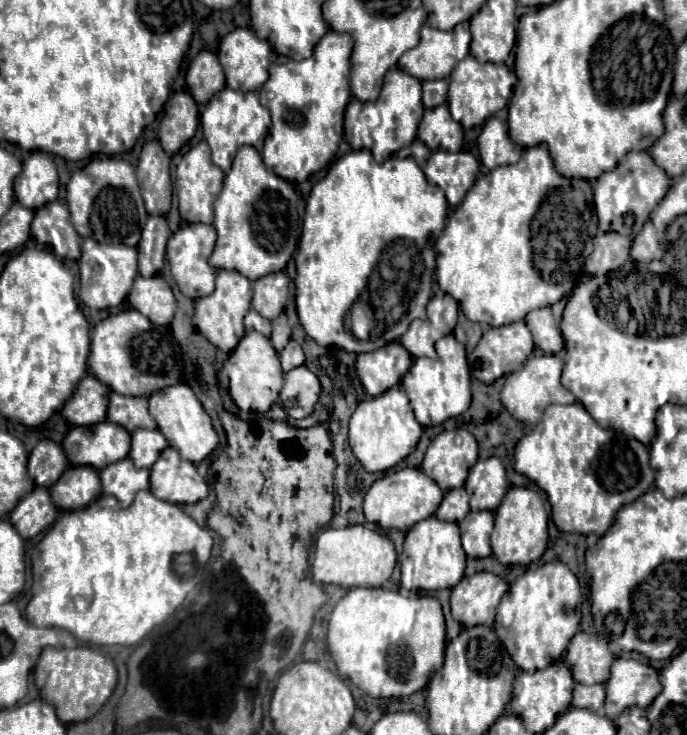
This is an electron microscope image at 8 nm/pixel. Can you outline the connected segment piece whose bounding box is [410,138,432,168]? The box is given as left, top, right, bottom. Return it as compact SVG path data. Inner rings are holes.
M418 138L412 142L412 146L410 146L410 154L412 154L412 158L418 162L418 166L420 168L424 168L426 166L426 160L430 158L430 150L428 150L428 146L424 144L424 142L420 142Z

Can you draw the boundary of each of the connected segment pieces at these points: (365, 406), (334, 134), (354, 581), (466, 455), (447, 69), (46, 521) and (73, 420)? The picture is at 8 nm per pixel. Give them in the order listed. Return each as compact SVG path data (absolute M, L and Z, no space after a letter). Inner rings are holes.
M394 386L376 398L368 398L358 404L350 418L350 448L368 472L384 472L402 462L416 450L422 436L422 426L414 418L408 396L402 388Z
M328 30L316 44L310 58L300 62L278 56L268 68L268 82L264 90L270 92L272 130L262 148L262 160L268 170L288 182L304 182L310 174L322 170L338 150L342 140L344 108L350 100L350 52L352 38Z
M364 526L326 528L318 534L316 554L312 562L312 576L318 584L336 584L342 588L382 586L396 566L396 550L386 534L368 530Z
M444 430L428 446L422 470L442 490L454 490L464 486L464 480L476 460L478 444L468 430Z
M469 22L458 24L451 31L442 31L424 24L420 30L420 44L408 52L404 52L398 60L398 66L418 80L442 80L448 78L452 68L463 60L470 50Z
M35 480L34 490L10 512L10 524L22 538L34 538L56 520L56 514L58 510L50 500L49 488L38 486Z
M88 374L86 378L80 380L76 392L64 404L62 416L72 426L98 424L98 420L106 420L108 396L110 396L110 388L102 384L98 378Z

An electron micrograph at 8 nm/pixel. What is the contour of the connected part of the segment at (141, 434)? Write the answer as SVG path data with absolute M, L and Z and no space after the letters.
M140 428L140 430L132 432L130 458L134 460L134 464L138 464L138 468L150 468L166 446L168 446L168 442L160 430L142 430Z

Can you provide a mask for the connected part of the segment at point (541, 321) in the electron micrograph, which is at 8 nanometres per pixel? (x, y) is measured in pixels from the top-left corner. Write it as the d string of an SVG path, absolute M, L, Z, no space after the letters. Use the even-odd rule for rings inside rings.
M538 308L528 312L526 326L534 336L536 348L544 352L560 352L564 348L564 338L560 332L558 322L552 316L550 308Z

